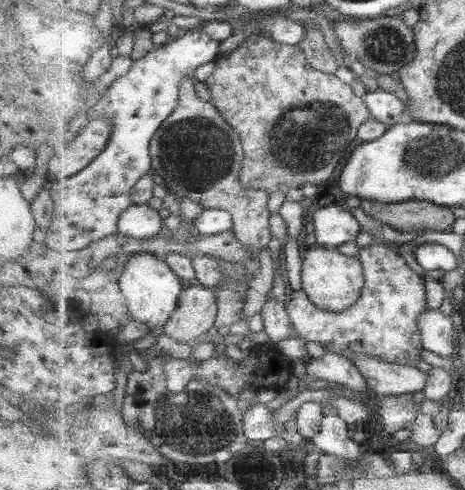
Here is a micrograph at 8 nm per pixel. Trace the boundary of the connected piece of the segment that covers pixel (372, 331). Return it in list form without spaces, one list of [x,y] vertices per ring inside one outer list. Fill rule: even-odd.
[[[373,242],[368,247],[362,247],[358,251],[358,258],[364,264],[366,277],[362,298],[356,305],[341,313],[325,311],[324,308],[317,307],[303,289],[291,291],[291,299],[285,309],[287,309],[287,314],[292,319],[295,335],[289,337],[289,339],[276,342],[276,349],[282,355],[287,355],[292,360],[304,357],[308,354],[305,344],[313,341],[319,342],[326,351],[343,355],[345,352],[359,352],[360,354],[378,357],[386,362],[412,366],[415,366],[417,361],[421,361],[421,350],[424,349],[424,346],[419,319],[420,315],[424,314],[424,311],[428,308],[427,287],[425,287],[424,277],[417,275],[398,252],[391,250],[384,243]]]

